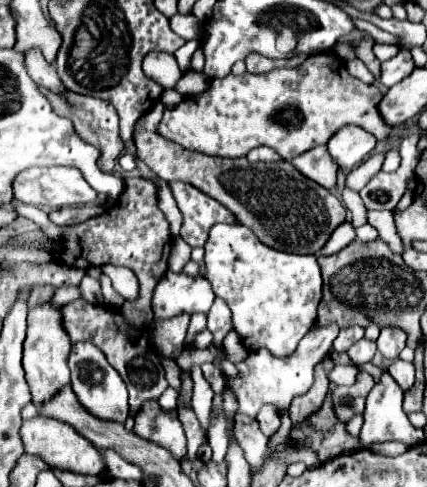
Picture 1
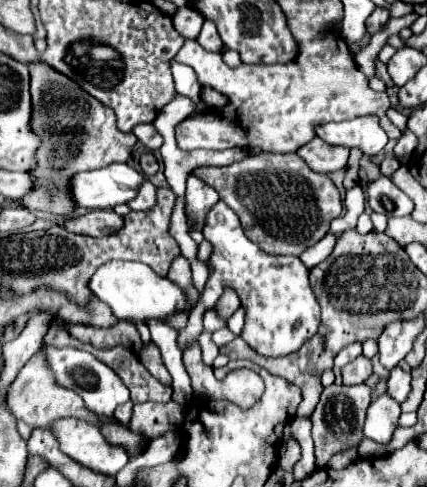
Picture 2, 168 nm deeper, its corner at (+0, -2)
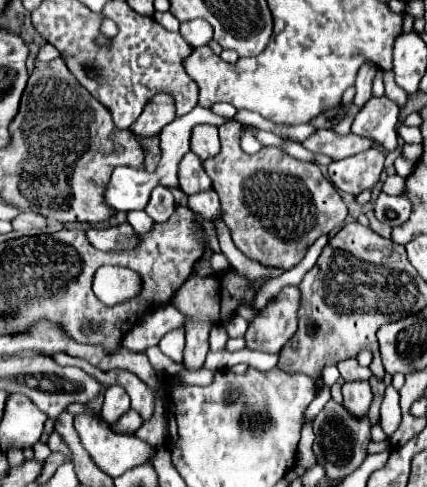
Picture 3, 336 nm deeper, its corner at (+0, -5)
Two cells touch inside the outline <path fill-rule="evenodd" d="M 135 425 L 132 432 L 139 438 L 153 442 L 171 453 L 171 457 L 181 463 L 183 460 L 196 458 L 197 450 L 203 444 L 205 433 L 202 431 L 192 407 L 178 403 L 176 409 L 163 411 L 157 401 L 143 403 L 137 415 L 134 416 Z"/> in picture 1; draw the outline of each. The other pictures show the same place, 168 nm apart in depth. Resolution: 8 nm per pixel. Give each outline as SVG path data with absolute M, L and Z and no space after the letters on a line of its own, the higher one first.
M157 401L143 403L132 432L139 438L153 442L171 453L181 463L187 454L187 438L178 419L177 409L163 411Z
M178 403L176 409L187 438L187 454L184 460L192 460L196 458L197 450L203 444L206 434L202 431L192 407Z

